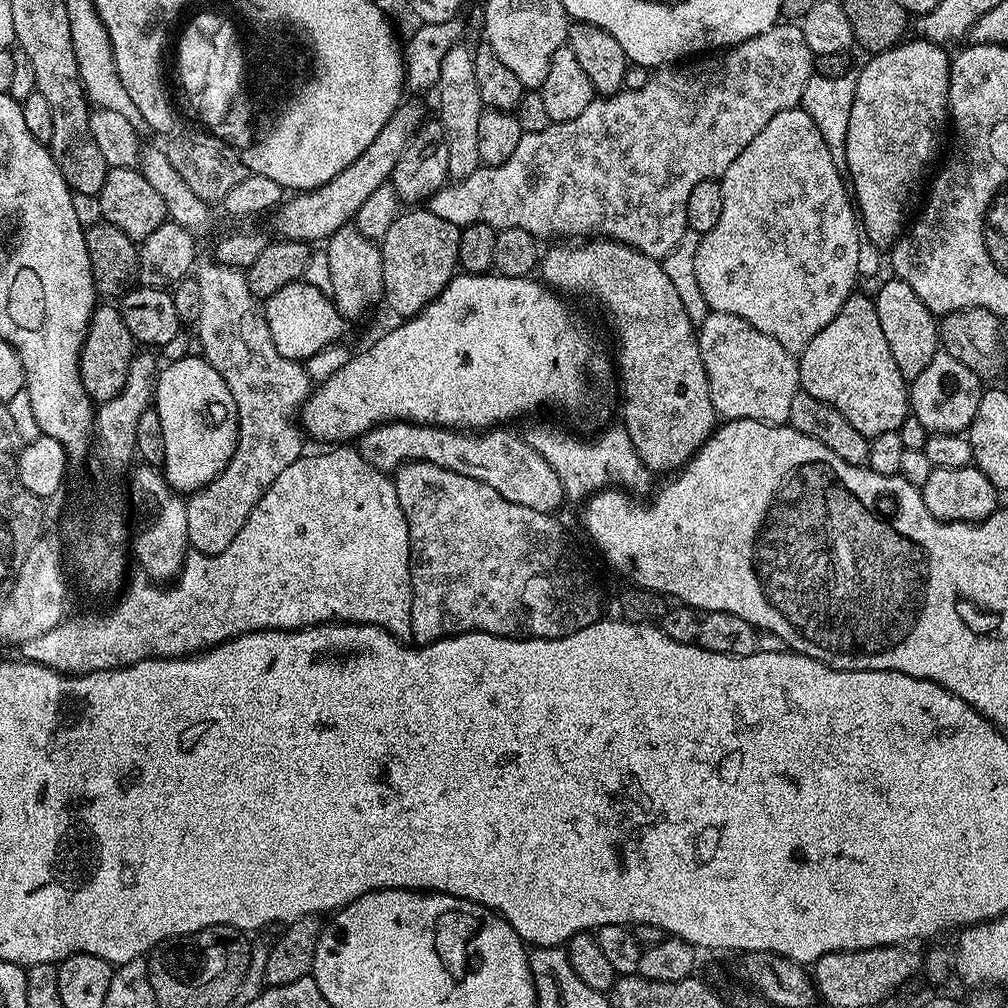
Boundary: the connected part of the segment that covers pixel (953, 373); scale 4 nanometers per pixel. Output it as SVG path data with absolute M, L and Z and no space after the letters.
M937 350L934 358L930 358L930 366L926 366L918 378L911 380L908 403L911 415L922 422L929 434L964 434L974 422L974 414L983 393L981 377L976 376L970 366L962 366L958 358Z

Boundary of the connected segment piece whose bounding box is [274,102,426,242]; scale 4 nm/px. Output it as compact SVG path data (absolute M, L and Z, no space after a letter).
M401 103L396 113L390 118L390 122L386 122L386 126L382 126L382 130L378 130L378 138L374 138L374 142L370 142L370 146L366 146L366 150L362 154L358 154L358 158L354 158L354 162L350 162L350 166L346 166L346 170L342 170L342 174L330 178L330 182L317 188L297 191L293 195L296 196L293 200L285 199L280 207L275 209L277 232L275 235L277 237L286 240L303 240L305 242L320 240L320 242L324 242L338 229L351 225L355 221L358 209L365 204L366 198L370 198L370 194L374 194L374 190L378 190L378 186L391 181L394 166L398 166L398 158L402 158L406 146L412 140L412 135L417 132L426 119L426 113L418 105L408 103Z

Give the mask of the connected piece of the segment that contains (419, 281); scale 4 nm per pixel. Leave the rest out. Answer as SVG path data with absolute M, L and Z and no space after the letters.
M427 210L401 211L394 226L390 226L384 239L379 241L384 279L383 303L388 303L400 318L419 316L422 309L435 296L442 294L444 287L457 275L459 241L460 229L446 222L446 218L438 218L438 214Z

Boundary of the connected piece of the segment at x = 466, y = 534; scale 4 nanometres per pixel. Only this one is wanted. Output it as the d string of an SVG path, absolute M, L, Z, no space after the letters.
M411 460L402 464L394 473L394 483L398 494L398 506L402 506L408 541L410 542L410 578L412 579L412 640L417 645L432 644L435 640L444 640L448 636L461 636L464 632L485 632L495 636L511 636L513 638L531 638L534 640L557 640L563 636L574 634L586 626L601 619L600 592L596 589L596 580L590 569L584 565L582 557L576 553L570 537L555 519L555 515L538 510L530 510L530 506L518 506L518 502L506 502L494 486L486 486L486 482L478 482L478 478L470 478L461 472L446 470L442 466L434 466L434 462Z

